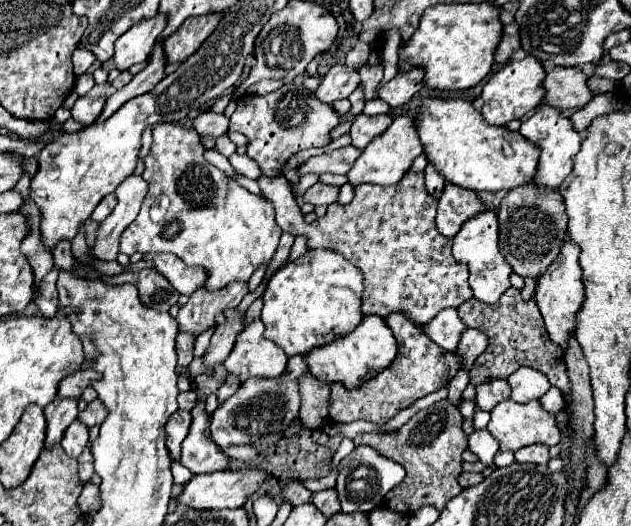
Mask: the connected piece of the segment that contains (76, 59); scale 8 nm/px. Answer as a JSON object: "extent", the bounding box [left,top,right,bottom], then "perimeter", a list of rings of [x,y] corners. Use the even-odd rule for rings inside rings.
{"extent":[72,48,96,74],"perimeter":[[[76,48],[74,50],[74,54],[72,54],[72,64],[74,64],[74,74],[84,74],[90,66],[92,66],[92,62],[94,62],[96,58],[92,56],[92,52],[88,52],[86,48]]]}

